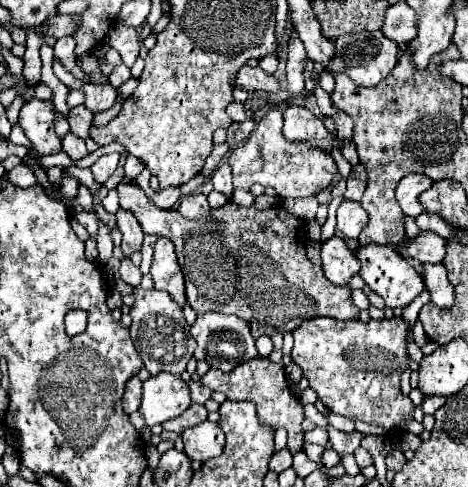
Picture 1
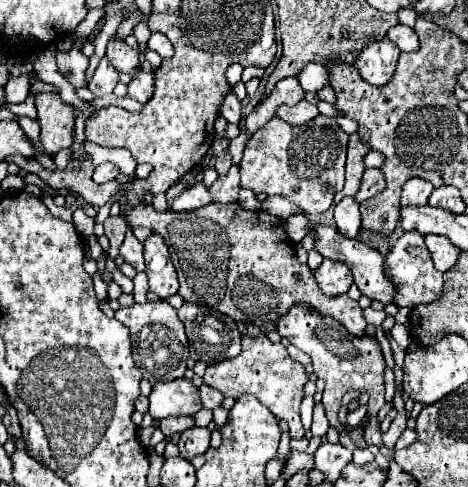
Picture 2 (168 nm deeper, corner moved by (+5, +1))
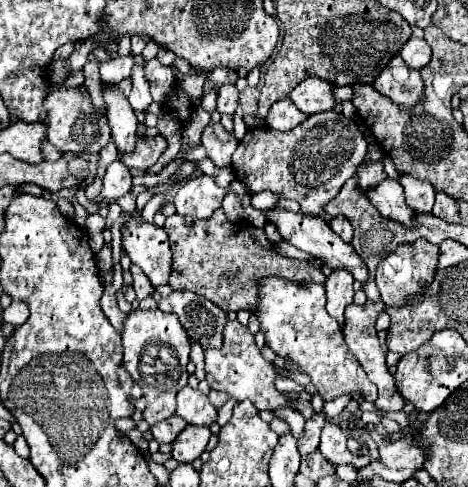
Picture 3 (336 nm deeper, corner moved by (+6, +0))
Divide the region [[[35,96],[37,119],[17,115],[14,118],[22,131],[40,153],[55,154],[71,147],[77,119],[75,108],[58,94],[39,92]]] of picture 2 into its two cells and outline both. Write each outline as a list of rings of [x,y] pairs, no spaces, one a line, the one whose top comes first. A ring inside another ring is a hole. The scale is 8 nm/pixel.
[[[39,92],[35,96],[37,122],[41,127],[39,141],[45,153],[55,154],[71,147],[77,119],[75,108],[60,99],[58,94]]]
[[[15,116],[15,121],[20,125],[22,131],[26,133],[26,135],[31,139],[35,145],[35,148],[40,151],[40,153],[45,153],[41,142],[39,141],[41,127],[40,124],[37,122],[37,119],[31,119],[26,116]]]

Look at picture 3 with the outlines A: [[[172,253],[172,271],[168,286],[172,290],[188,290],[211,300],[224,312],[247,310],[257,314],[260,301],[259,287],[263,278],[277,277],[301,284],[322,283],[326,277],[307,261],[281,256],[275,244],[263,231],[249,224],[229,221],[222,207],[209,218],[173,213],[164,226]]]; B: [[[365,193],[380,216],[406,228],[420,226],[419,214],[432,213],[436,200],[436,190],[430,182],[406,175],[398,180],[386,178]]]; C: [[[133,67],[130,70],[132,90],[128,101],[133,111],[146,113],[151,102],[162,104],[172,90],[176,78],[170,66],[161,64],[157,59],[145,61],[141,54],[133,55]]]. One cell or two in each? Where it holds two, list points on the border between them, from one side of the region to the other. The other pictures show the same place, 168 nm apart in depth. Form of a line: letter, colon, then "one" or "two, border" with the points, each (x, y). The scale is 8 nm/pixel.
A: one
B: two, border (398, 180), (403, 191), (404, 201), (419, 213)
C: two, border (146, 61), (144, 76), (148, 81), (148, 90), (154, 100)

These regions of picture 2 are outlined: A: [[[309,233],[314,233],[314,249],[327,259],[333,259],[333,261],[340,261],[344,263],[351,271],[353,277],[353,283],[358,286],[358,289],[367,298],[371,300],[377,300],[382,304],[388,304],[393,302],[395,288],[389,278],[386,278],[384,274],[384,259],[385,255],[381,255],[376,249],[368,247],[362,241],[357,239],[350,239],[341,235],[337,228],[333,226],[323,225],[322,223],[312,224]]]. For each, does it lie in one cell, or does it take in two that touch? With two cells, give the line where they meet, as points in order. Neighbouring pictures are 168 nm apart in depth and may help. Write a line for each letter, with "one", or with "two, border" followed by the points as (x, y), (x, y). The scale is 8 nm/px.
A: one

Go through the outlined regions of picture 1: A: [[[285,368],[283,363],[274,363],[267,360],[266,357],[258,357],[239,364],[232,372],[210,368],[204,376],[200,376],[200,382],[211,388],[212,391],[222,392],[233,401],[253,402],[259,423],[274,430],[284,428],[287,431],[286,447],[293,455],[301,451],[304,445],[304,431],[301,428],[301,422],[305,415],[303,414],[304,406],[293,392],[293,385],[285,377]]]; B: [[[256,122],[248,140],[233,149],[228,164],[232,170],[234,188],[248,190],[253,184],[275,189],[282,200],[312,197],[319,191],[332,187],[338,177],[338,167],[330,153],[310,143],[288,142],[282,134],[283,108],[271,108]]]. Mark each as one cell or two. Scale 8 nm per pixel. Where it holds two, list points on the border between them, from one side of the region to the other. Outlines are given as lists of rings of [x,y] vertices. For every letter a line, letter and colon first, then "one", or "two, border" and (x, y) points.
A: one
B: one

